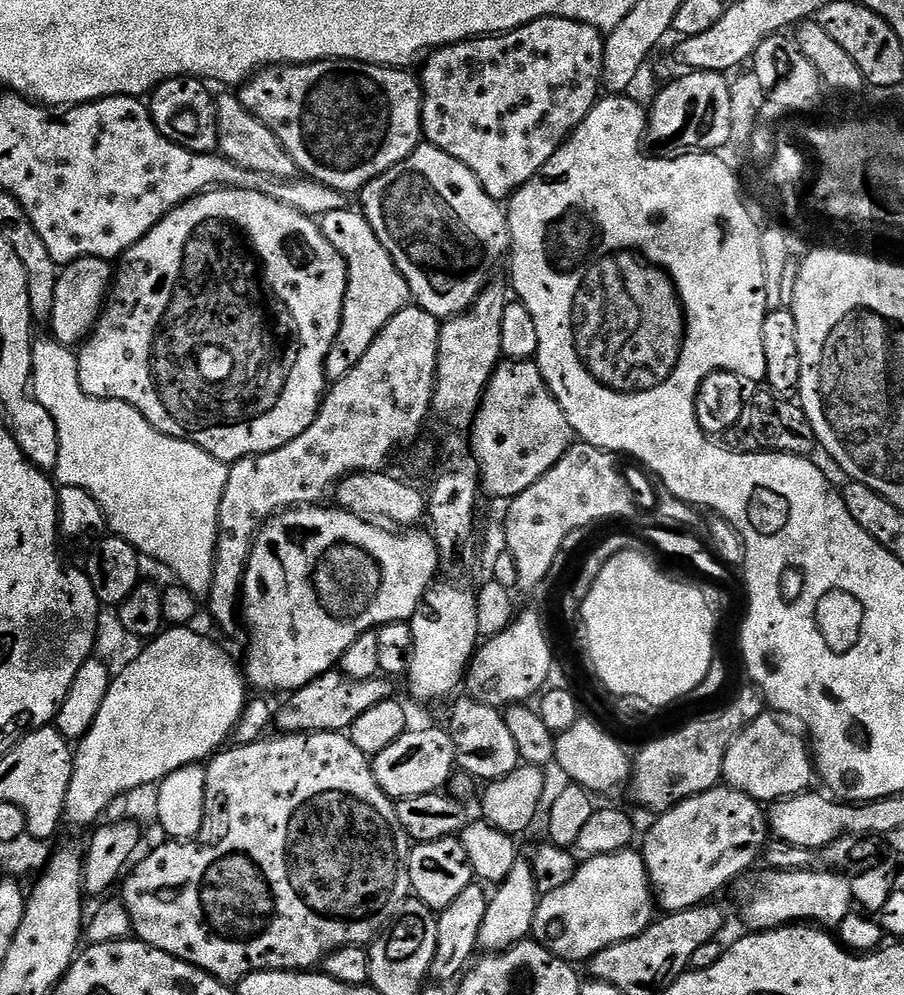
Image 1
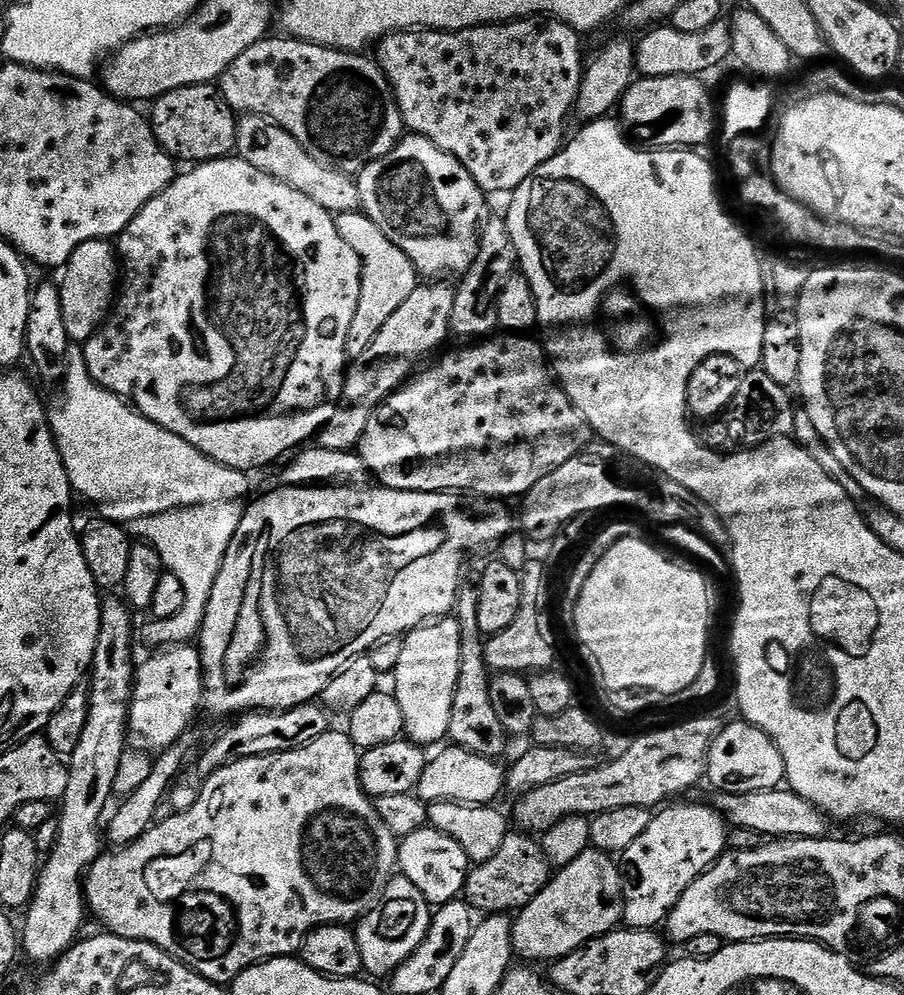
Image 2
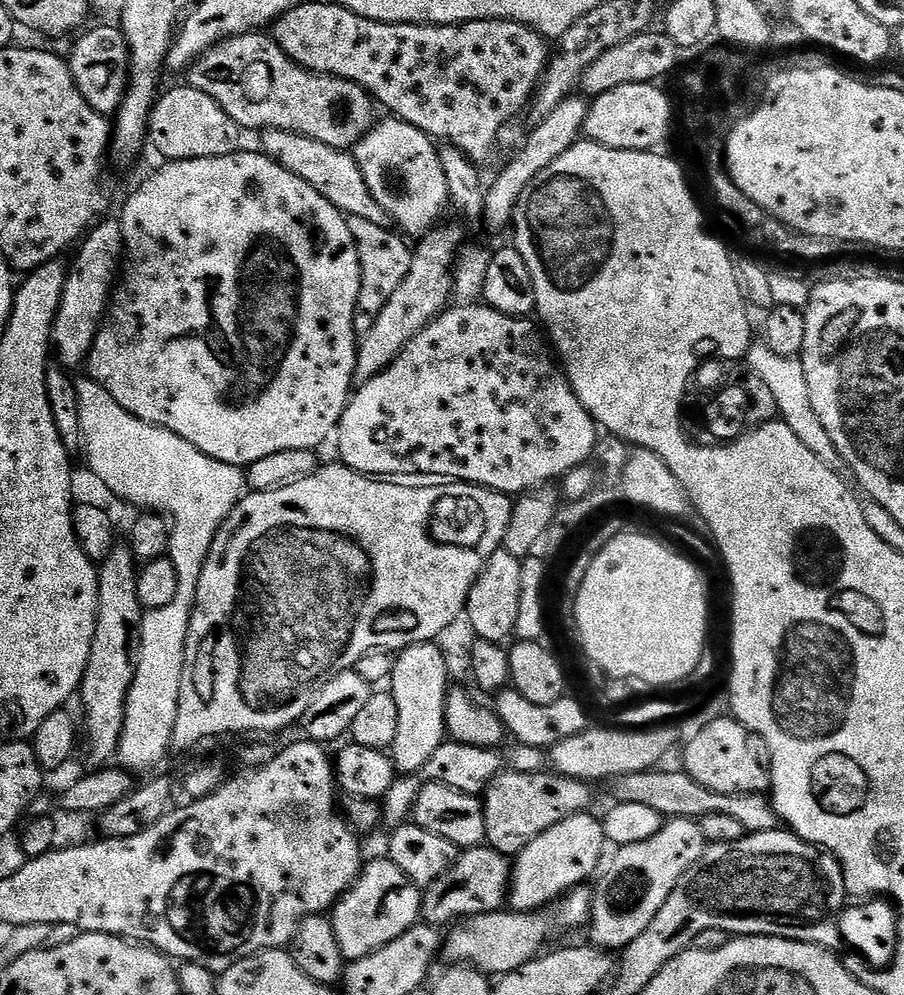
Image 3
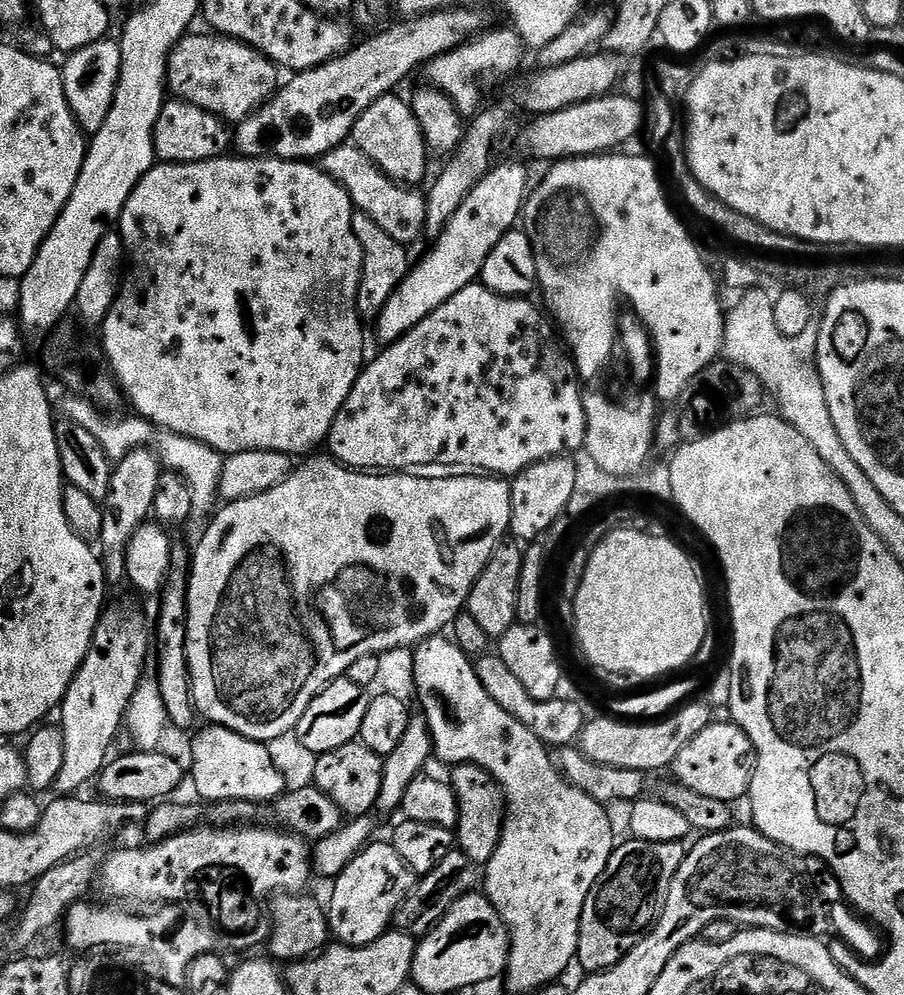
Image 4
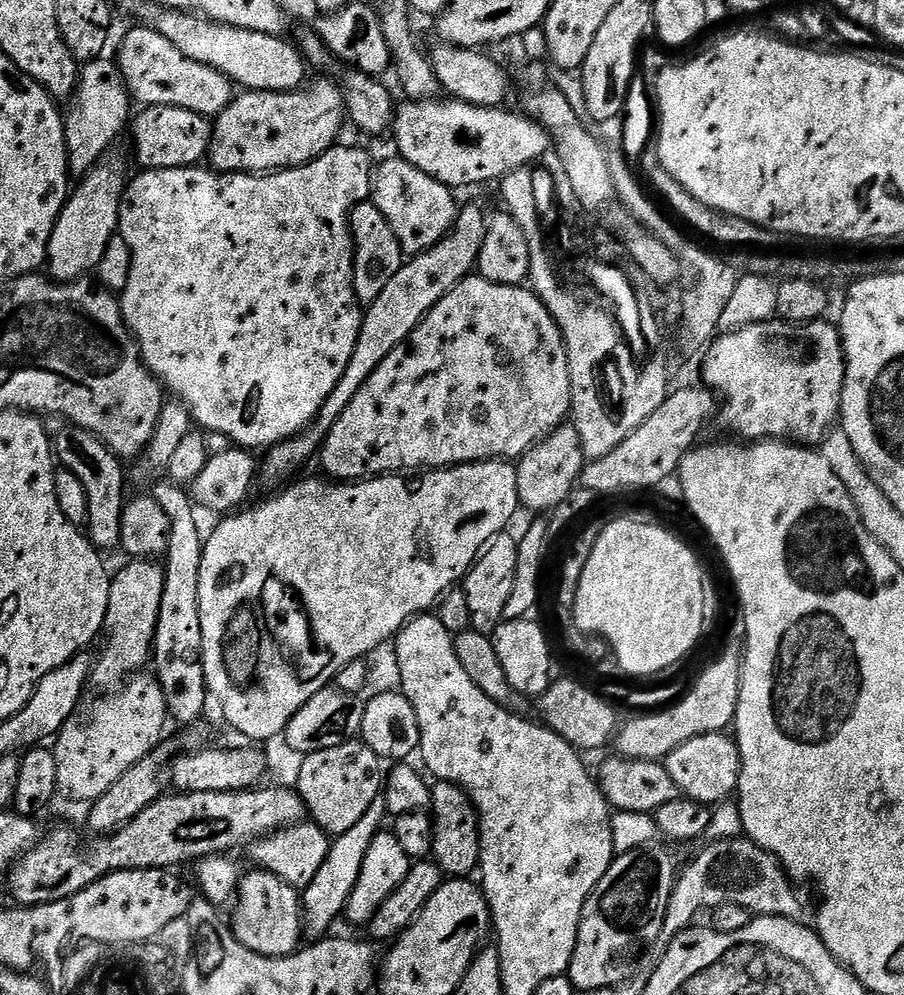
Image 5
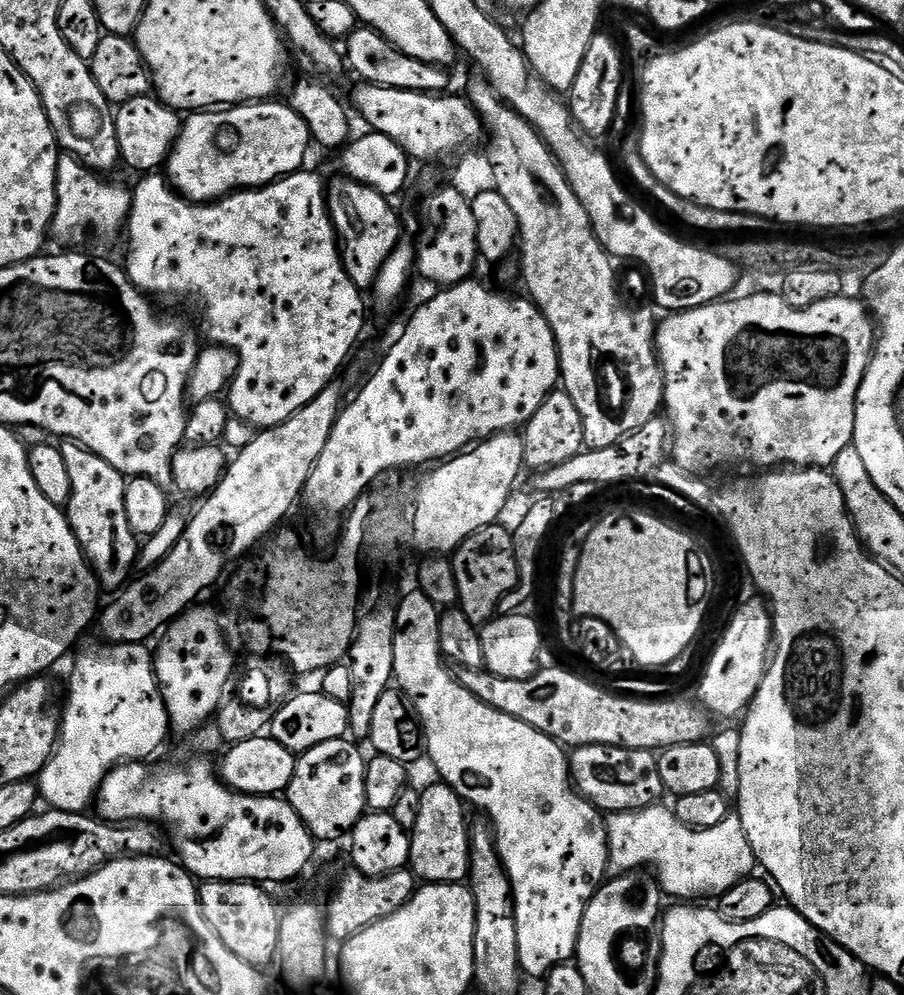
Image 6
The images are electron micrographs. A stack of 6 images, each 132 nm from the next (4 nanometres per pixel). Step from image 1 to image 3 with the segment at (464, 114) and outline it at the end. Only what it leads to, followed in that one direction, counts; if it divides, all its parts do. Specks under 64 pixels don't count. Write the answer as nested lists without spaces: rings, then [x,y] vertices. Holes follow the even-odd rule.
[[[305,2],[302,6],[282,14],[280,19],[271,25],[270,35],[276,41],[278,47],[294,63],[309,68],[311,72],[318,72],[325,76],[341,76],[343,80],[361,84],[372,95],[373,100],[381,109],[389,108],[392,111],[389,113],[395,119],[410,122],[410,126],[422,130],[427,136],[431,136],[433,141],[447,142],[451,147],[462,150],[478,166],[484,166],[484,163],[495,154],[496,147],[500,144],[500,131],[523,108],[525,111],[531,105],[532,98],[536,94],[536,87],[540,85],[540,80],[544,76],[544,68],[548,64],[550,55],[550,44],[545,37],[541,36],[536,29],[527,28],[525,24],[519,24],[513,20],[471,20],[465,24],[387,24],[370,18],[362,18],[358,14],[346,10],[338,2],[332,2],[332,4]]]

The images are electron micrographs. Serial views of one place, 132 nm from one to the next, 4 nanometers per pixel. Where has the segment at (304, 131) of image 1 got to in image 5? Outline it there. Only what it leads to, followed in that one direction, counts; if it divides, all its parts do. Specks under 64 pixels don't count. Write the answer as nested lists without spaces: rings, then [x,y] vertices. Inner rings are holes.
[[[132,26],[120,44],[120,53],[114,56],[117,67],[128,87],[128,95],[137,105],[157,108],[174,106],[190,110],[199,116],[215,118],[234,99],[234,85],[227,76],[202,62],[194,62],[154,28]]]

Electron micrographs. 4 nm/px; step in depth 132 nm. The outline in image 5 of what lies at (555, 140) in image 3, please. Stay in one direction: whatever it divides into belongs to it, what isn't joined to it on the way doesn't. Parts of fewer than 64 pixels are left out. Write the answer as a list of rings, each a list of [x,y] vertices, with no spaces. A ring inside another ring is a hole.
[[[468,204],[465,208],[463,205],[459,209],[455,228],[442,238],[442,242],[438,242],[421,256],[405,259],[398,274],[390,278],[389,285],[382,290],[374,303],[363,309],[358,342],[354,346],[354,354],[350,354],[350,366],[346,366],[346,374],[338,378],[338,386],[334,386],[334,394],[326,398],[316,419],[303,432],[267,449],[265,456],[268,457],[262,460],[263,479],[265,476],[268,480],[291,481],[297,475],[295,472],[311,456],[313,459],[319,453],[334,422],[342,418],[342,410],[346,410],[354,394],[358,394],[358,390],[366,386],[366,378],[370,378],[370,374],[374,374],[374,370],[382,366],[386,357],[408,339],[410,333],[421,323],[431,308],[438,306],[438,302],[442,302],[442,298],[446,298],[446,294],[450,294],[454,286],[458,286],[465,278],[473,275],[482,250],[482,242],[486,238],[488,221],[489,217],[484,216],[483,210],[478,205]]]

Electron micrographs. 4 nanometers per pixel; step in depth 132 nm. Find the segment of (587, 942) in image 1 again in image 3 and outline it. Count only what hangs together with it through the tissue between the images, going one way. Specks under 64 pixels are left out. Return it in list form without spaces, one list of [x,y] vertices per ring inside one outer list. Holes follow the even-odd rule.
[[[581,886],[564,893],[561,899],[538,912],[501,910],[467,917],[451,929],[453,932],[449,936],[447,933],[442,944],[443,959],[448,959],[447,963],[452,966],[466,964],[496,978],[505,976],[541,955],[549,947],[548,940],[559,932],[572,932],[583,924],[585,927],[592,914],[593,895],[591,887]]]

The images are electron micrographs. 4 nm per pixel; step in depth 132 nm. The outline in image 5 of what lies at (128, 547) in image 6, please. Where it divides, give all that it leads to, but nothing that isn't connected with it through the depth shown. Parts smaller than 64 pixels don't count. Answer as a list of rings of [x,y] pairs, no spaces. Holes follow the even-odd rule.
[[[67,426],[54,439],[54,456],[62,463],[63,471],[74,474],[82,486],[86,486],[86,502],[88,503],[88,518],[86,521],[86,535],[92,542],[93,548],[120,548],[120,531],[122,530],[122,514],[126,503],[124,496],[124,476],[126,480],[126,468],[122,465],[121,457],[112,453],[104,445],[104,441],[93,432],[85,428]]]

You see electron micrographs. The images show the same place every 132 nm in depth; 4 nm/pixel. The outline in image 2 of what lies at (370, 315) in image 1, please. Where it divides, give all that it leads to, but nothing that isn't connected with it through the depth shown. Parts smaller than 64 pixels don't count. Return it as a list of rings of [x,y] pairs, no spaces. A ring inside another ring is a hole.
[[[363,210],[358,212],[335,213],[338,234],[346,238],[346,246],[354,250],[360,259],[360,293],[358,294],[358,310],[354,310],[354,322],[350,322],[350,334],[346,334],[346,357],[355,358],[366,351],[366,346],[374,342],[378,330],[386,326],[387,320],[414,294],[418,286],[416,268],[378,226],[374,226],[371,218]]]

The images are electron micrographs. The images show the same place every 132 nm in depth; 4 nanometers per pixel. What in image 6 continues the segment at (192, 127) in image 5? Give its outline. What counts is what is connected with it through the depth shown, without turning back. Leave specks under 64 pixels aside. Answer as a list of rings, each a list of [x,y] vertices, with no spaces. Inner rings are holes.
[[[155,95],[130,98],[114,112],[116,118],[116,141],[120,147],[121,161],[129,164],[139,174],[152,174],[165,167],[168,155],[180,137],[182,116],[177,109],[169,108]]]

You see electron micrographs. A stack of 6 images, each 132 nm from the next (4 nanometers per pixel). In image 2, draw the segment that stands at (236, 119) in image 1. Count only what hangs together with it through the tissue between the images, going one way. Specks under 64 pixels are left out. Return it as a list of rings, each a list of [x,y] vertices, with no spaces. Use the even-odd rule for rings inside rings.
[[[244,114],[237,119],[234,152],[239,159],[250,162],[250,166],[258,166],[262,174],[270,174],[270,178],[298,190],[298,194],[306,194],[306,198],[318,202],[322,210],[333,214],[361,211],[358,186],[349,173],[334,170],[306,154],[294,134],[265,116]]]

